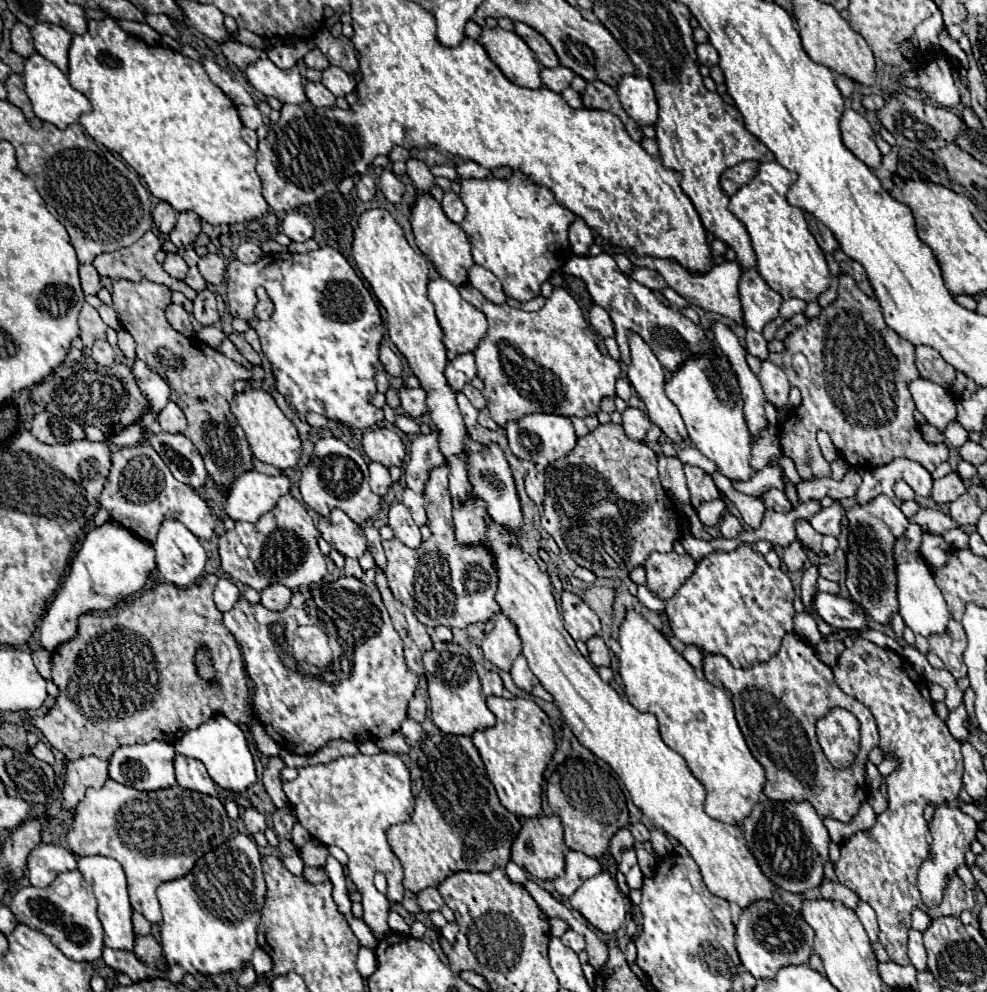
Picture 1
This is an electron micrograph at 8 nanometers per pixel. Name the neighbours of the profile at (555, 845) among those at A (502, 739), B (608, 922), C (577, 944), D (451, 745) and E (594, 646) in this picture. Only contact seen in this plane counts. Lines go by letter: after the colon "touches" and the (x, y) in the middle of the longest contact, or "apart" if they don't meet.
A: touches (534, 817)
B: apart
C: apart
D: touches (515, 838)
E: apart

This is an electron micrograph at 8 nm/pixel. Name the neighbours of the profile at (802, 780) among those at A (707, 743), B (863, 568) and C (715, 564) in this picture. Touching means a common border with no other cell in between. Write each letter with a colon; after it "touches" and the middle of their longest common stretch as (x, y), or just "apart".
A: touches (740, 729)
B: apart
C: touches (726, 659)

